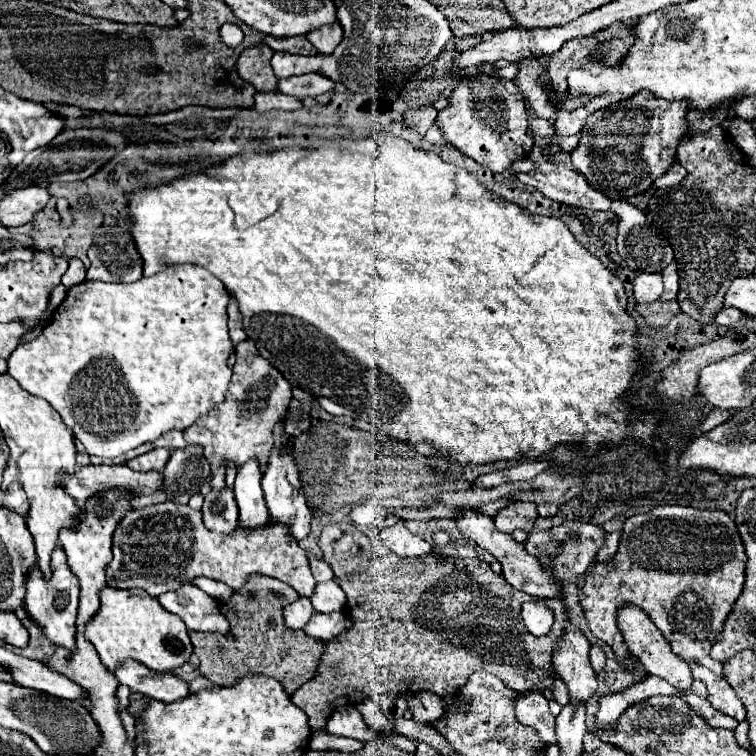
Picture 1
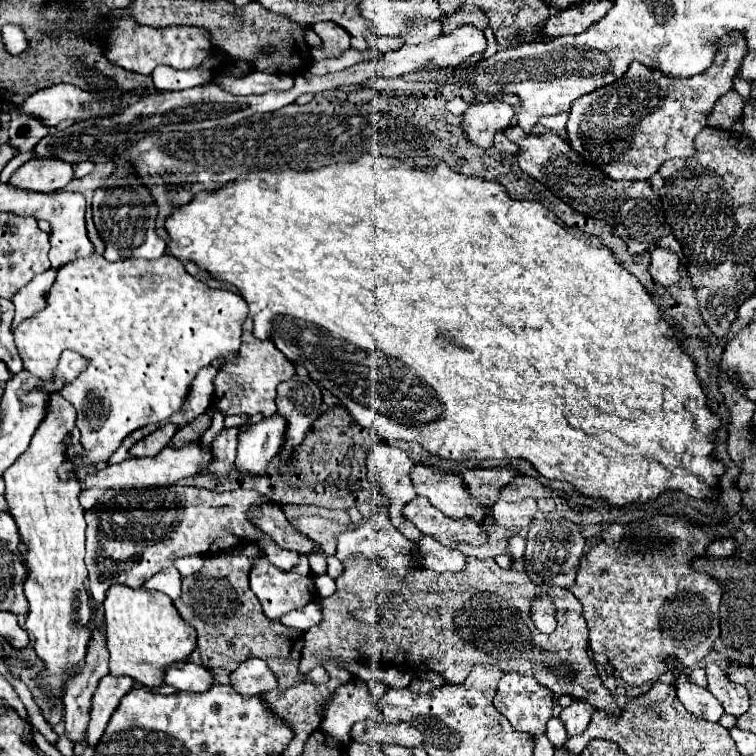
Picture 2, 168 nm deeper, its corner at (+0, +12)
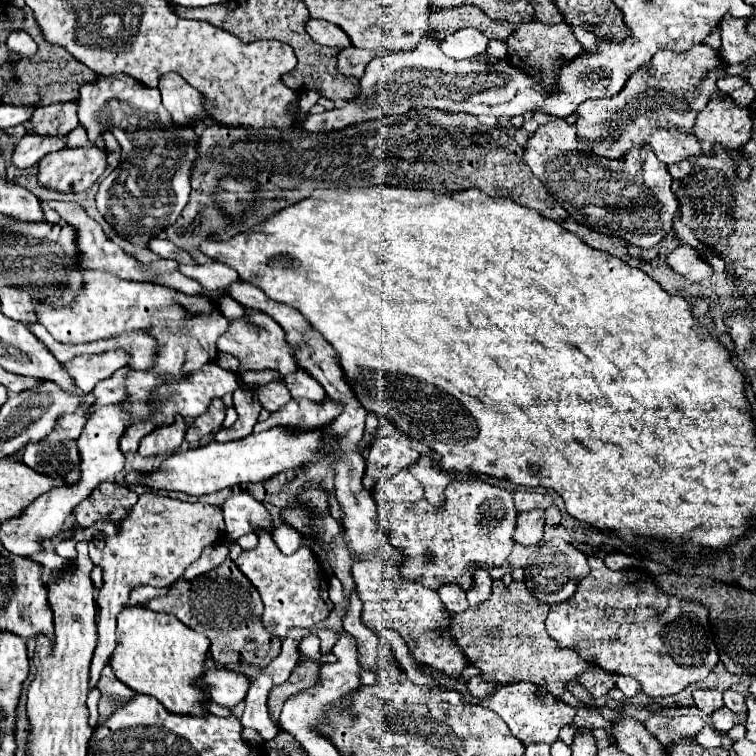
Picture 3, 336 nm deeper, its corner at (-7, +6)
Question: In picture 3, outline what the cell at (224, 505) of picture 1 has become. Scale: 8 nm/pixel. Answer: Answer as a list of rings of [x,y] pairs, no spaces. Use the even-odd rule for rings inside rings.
[[[235,390],[233,392],[233,404],[239,414],[237,422],[231,428],[223,428],[215,434],[217,442],[229,442],[229,440],[239,440],[247,434],[253,432],[253,426],[257,424],[257,416],[261,412],[261,404],[257,400],[255,392],[249,390]]]

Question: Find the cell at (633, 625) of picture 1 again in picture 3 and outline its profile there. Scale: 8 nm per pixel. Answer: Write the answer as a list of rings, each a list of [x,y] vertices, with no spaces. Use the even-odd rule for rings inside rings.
[[[725,706],[719,708],[719,710],[715,710],[709,718],[711,718],[711,724],[717,730],[721,730],[721,732],[729,732],[733,728],[733,724],[737,724],[737,716],[729,708],[725,708]]]

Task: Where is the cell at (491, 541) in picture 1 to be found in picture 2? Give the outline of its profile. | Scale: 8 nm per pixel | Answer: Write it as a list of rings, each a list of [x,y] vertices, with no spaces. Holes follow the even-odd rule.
[[[416,464],[410,472],[410,478],[418,494],[428,496],[438,510],[454,520],[460,516],[472,516],[472,512],[484,512],[484,508],[476,508],[476,504],[468,500],[468,492],[464,492],[460,476],[452,472],[440,472],[436,466]]]

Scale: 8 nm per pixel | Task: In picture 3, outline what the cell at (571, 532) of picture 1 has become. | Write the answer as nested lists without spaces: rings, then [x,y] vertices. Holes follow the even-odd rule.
[[[555,538],[551,542],[541,542],[529,556],[529,562],[525,566],[525,584],[539,600],[547,604],[557,604],[561,600],[571,598],[573,592],[577,590],[579,580],[583,580],[587,574],[589,574],[587,556],[573,544]]]

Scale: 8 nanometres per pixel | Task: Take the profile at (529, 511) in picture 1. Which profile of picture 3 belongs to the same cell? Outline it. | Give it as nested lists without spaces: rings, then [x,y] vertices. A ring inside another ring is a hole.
[[[529,510],[517,514],[515,526],[515,542],[523,546],[531,546],[543,540],[543,526],[545,526],[545,510]]]

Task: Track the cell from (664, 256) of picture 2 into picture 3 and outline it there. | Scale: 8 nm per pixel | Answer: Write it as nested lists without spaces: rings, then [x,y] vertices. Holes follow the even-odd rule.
[[[679,244],[669,256],[667,256],[667,264],[673,272],[681,274],[683,278],[691,280],[691,282],[699,282],[703,278],[709,278],[713,274],[711,266],[705,264],[697,252],[685,244]]]

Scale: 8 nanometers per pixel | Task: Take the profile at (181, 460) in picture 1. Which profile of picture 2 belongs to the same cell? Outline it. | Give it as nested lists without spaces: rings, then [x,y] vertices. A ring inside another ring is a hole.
[[[200,414],[196,420],[192,420],[190,424],[182,426],[182,428],[174,434],[172,444],[174,444],[176,448],[182,448],[182,446],[188,444],[188,442],[200,440],[200,436],[210,428],[210,424],[212,424],[212,418],[210,418],[208,414]]]

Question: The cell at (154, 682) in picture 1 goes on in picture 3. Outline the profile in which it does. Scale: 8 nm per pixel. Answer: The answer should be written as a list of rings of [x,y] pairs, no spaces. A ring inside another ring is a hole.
[[[213,668],[213,670],[207,670],[201,678],[197,678],[195,686],[199,686],[207,694],[207,698],[217,702],[219,706],[233,708],[245,698],[249,690],[249,680],[239,672]]]

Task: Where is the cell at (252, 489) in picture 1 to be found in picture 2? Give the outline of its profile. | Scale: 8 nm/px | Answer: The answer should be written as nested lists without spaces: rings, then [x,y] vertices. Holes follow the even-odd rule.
[[[272,414],[260,422],[250,424],[238,436],[236,466],[248,474],[262,474],[270,458],[274,458],[286,442],[286,418]]]

